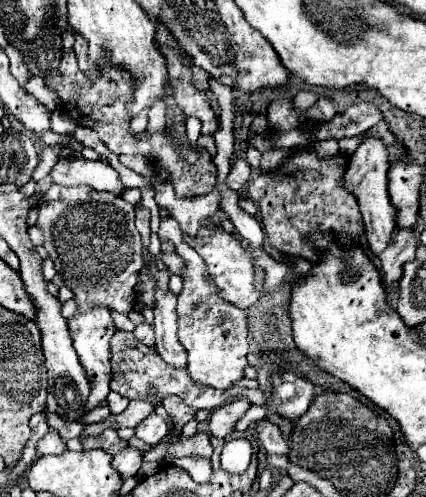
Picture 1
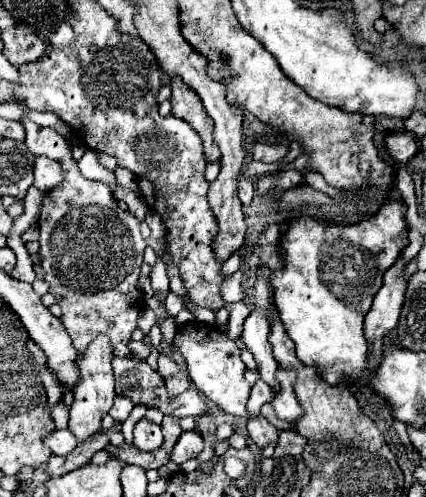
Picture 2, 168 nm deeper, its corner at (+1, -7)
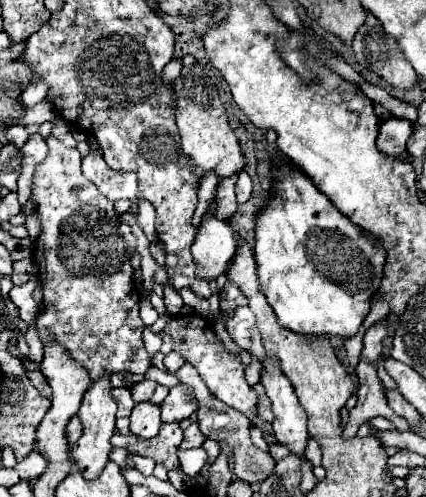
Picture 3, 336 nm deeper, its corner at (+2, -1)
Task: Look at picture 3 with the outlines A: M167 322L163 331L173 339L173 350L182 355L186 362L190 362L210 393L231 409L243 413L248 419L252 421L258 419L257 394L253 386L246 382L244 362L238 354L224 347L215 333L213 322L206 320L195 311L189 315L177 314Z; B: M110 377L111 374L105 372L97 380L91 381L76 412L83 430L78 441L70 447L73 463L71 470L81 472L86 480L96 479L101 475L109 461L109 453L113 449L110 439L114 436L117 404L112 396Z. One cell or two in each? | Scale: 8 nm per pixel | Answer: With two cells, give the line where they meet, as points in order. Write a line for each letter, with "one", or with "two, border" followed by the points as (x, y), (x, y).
A: one
B: one

